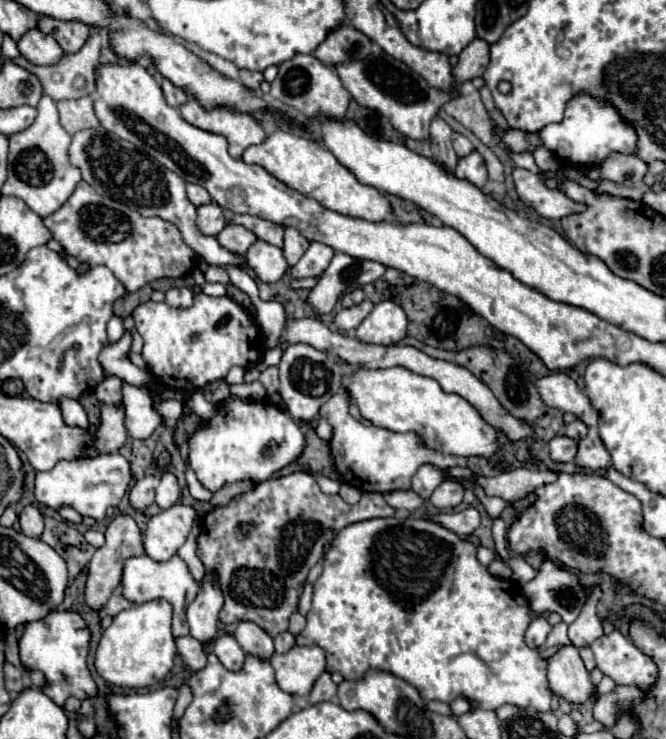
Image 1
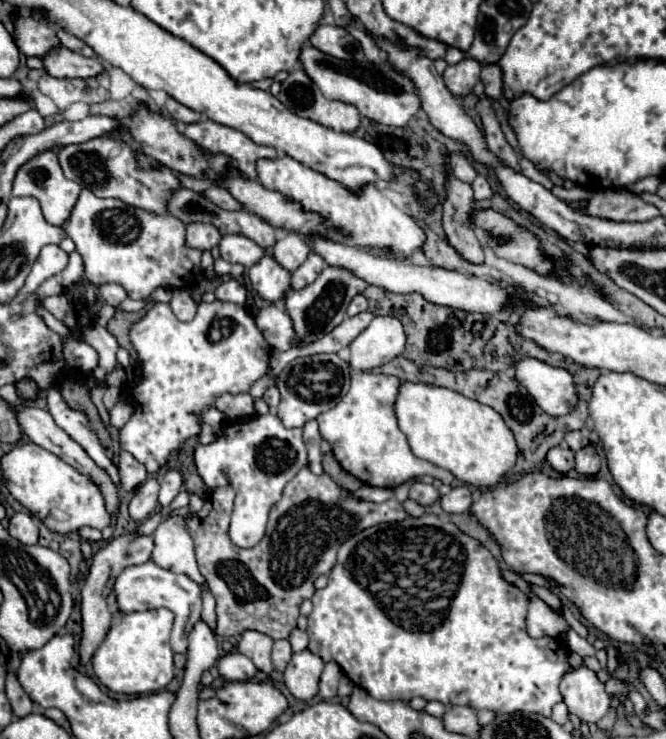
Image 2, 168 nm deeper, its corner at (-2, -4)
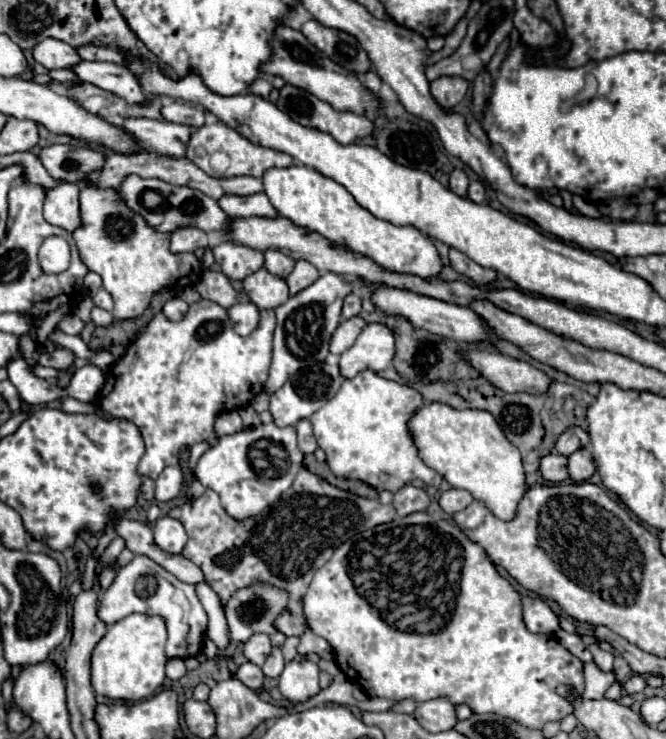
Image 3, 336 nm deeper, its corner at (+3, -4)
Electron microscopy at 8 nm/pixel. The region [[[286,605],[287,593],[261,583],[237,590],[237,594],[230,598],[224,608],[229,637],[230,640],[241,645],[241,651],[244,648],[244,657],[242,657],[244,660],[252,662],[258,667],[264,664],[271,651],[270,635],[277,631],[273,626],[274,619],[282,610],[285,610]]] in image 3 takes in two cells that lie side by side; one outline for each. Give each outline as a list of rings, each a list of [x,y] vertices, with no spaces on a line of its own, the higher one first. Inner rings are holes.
[[[257,583],[237,590],[224,608],[230,640],[242,645],[251,634],[275,633],[274,619],[286,605],[287,593],[272,586]]]
[[[256,633],[251,634],[250,638],[246,639],[241,645],[244,648],[244,660],[252,662],[258,667],[261,667],[271,651],[271,638],[268,634]]]

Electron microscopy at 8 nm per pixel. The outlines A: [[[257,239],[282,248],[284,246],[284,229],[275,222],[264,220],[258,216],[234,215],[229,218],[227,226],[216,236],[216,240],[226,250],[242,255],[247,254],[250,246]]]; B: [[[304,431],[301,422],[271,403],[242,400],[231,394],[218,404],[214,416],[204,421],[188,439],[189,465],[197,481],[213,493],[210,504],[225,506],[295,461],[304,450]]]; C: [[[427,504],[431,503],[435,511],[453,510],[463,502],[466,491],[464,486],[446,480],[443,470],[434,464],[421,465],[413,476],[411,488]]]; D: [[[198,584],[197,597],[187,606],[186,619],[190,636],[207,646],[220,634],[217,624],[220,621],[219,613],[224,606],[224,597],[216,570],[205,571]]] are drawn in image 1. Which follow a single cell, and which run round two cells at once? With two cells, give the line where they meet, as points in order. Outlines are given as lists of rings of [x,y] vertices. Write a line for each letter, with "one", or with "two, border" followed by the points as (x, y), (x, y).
A: two, border (229, 222), (244, 225), (258, 238)
B: two, border (258, 482), (252, 478), (240, 479), (225, 483), (213, 493)
C: two, border (445, 479), (433, 490), (425, 500)
D: one

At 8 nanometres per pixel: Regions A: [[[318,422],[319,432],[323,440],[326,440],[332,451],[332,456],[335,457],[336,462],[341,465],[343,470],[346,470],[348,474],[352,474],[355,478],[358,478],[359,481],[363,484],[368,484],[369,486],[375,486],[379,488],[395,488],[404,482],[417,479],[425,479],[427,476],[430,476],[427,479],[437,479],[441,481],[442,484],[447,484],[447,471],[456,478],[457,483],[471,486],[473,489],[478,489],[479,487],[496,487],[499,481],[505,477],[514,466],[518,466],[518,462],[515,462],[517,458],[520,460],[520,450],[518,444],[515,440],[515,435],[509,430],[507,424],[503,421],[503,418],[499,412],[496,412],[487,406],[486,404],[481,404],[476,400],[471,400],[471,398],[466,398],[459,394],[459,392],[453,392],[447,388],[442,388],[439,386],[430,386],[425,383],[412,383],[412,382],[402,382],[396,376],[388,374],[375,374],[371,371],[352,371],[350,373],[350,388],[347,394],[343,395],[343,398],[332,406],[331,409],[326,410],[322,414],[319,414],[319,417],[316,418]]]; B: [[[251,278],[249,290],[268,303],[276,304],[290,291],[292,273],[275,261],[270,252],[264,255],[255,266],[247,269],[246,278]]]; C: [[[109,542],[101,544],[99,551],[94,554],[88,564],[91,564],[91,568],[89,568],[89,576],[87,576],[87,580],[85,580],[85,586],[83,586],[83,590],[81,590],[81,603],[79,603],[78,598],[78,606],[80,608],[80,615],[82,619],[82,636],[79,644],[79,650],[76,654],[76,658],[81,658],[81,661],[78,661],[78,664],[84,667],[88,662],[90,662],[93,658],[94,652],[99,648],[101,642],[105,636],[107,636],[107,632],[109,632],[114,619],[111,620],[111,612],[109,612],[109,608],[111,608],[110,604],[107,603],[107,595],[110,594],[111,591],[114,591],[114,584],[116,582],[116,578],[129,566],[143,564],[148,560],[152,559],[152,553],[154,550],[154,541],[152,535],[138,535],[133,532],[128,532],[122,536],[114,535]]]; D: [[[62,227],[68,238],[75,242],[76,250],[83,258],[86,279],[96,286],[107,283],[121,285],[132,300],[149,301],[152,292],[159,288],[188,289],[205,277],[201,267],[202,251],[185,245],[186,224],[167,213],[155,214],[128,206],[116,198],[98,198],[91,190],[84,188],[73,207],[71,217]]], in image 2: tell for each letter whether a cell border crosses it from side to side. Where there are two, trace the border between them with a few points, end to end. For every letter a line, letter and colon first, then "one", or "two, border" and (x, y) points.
A: two, border (402, 382), (394, 402), (398, 428), (406, 437), (410, 449), (418, 457), (448, 470)
B: one
C: one
D: one

